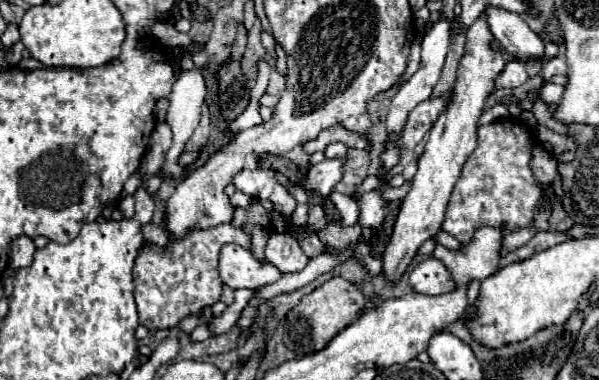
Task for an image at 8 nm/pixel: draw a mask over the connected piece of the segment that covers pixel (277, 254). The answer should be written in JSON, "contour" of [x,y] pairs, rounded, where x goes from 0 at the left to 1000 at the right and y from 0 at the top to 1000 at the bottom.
{"contour":[[[462,611],[446,616],[442,674],[469,716],[499,716],[516,689],[516,679],[506,668],[503,647],[486,616],[462,616]]]}

